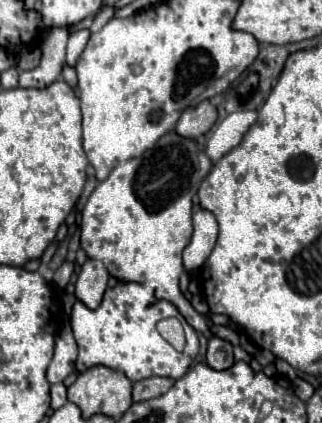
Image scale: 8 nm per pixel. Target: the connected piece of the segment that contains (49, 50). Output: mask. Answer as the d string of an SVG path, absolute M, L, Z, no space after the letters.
M63 27L51 29L49 37L41 45L43 57L41 57L39 67L19 73L19 85L21 87L43 89L43 87L49 87L51 83L55 83L57 79L61 79L61 71L65 65L67 37L69 37L67 29L63 29Z

